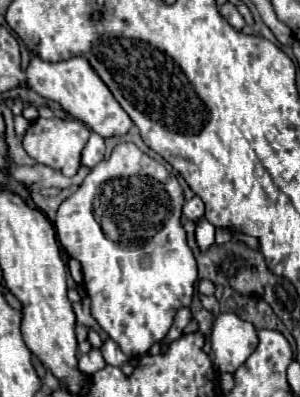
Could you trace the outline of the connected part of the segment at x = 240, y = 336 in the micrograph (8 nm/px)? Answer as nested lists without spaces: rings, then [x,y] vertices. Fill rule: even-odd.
[[[234,312],[218,314],[212,322],[212,366],[224,372],[236,372],[240,364],[258,346],[256,328],[250,322],[240,320]]]

